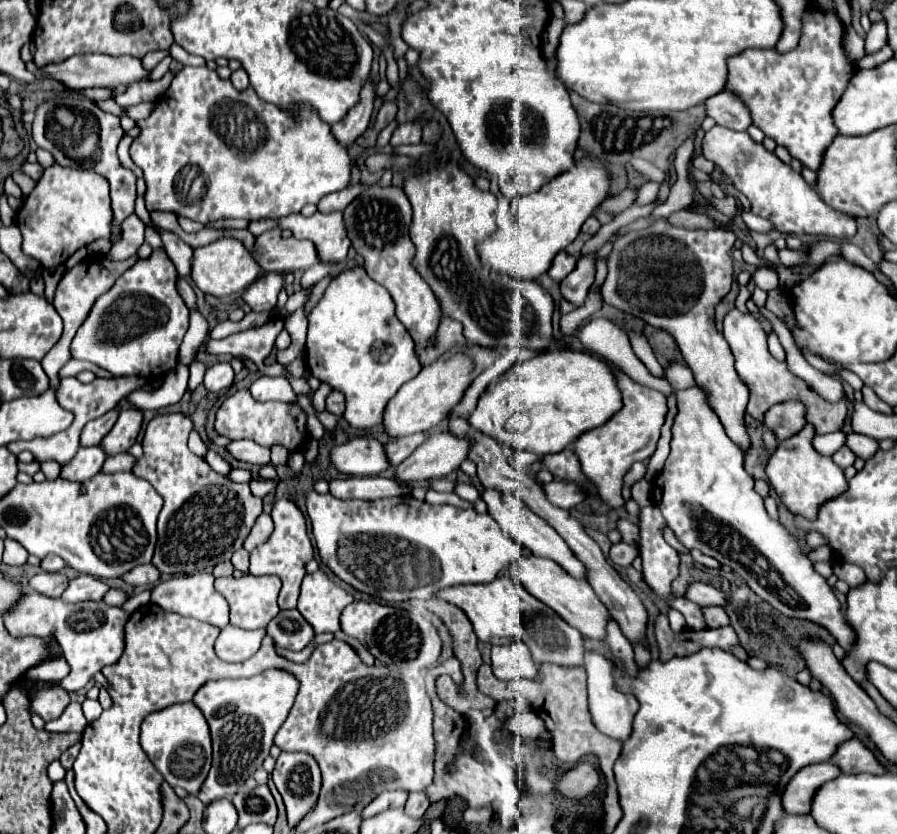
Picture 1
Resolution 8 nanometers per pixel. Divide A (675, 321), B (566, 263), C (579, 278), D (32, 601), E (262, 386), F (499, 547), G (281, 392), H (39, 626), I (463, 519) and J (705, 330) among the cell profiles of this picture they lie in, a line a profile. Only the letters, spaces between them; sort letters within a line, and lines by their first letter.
A J
B
C
D H
E G
F I

